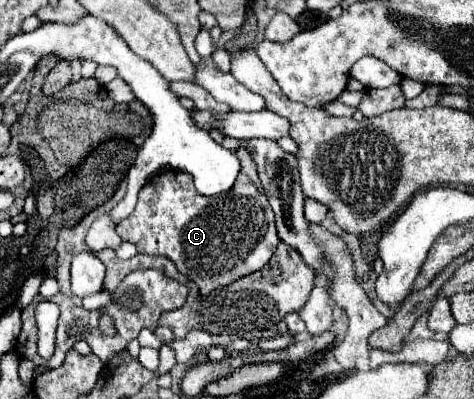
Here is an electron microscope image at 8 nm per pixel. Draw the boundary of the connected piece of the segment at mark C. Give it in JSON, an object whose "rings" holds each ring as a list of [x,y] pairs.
{"rings":[[[239,148],[235,152],[239,154],[241,172],[239,172],[233,188],[227,190],[225,194],[201,196],[191,182],[191,174],[183,174],[179,170],[165,170],[165,172],[155,174],[141,188],[133,214],[129,218],[125,218],[123,222],[119,222],[115,228],[123,240],[133,242],[137,246],[139,254],[169,258],[181,274],[185,274],[191,282],[197,284],[199,296],[209,296],[217,288],[227,286],[233,280],[239,280],[241,276],[259,270],[261,266],[265,266],[269,262],[269,258],[273,256],[273,252],[279,244],[273,210],[271,210],[267,196],[261,188],[261,182],[257,178],[255,162],[245,148]]]}

